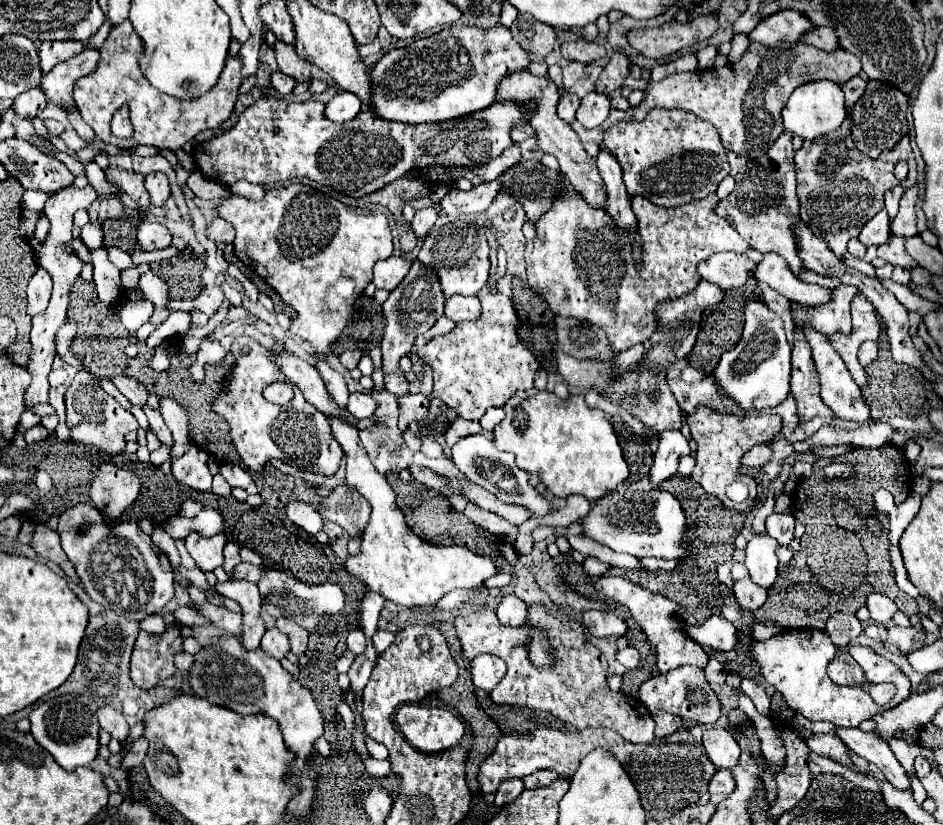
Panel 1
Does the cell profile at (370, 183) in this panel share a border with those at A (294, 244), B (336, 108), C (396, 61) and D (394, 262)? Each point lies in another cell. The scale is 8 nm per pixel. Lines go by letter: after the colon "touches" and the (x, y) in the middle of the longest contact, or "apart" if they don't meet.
A: touches (318, 183)
B: touches (338, 122)
C: touches (429, 122)
D: apart

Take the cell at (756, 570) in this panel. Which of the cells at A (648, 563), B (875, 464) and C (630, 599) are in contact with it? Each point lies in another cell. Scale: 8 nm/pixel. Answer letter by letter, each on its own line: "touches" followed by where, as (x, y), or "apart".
A: apart
B: touches (775, 577)
C: apart

